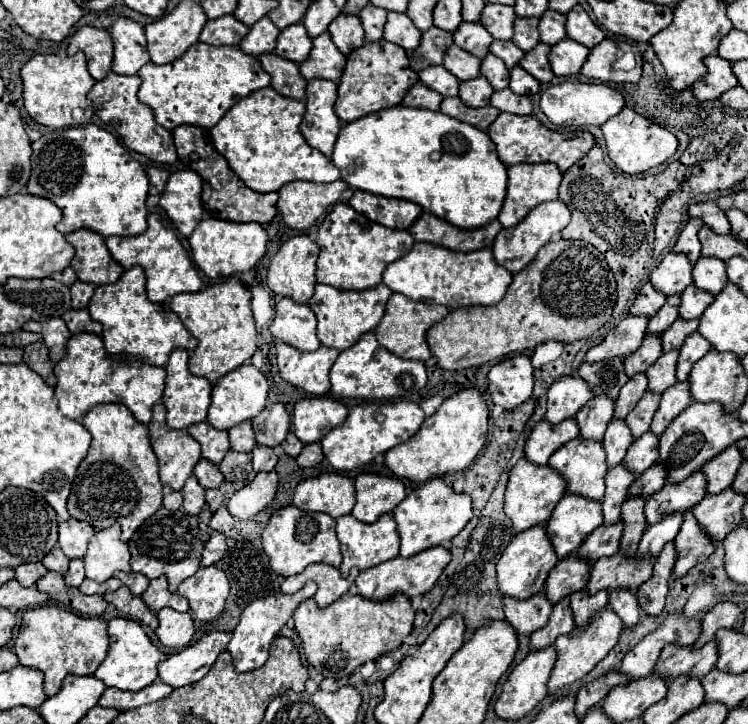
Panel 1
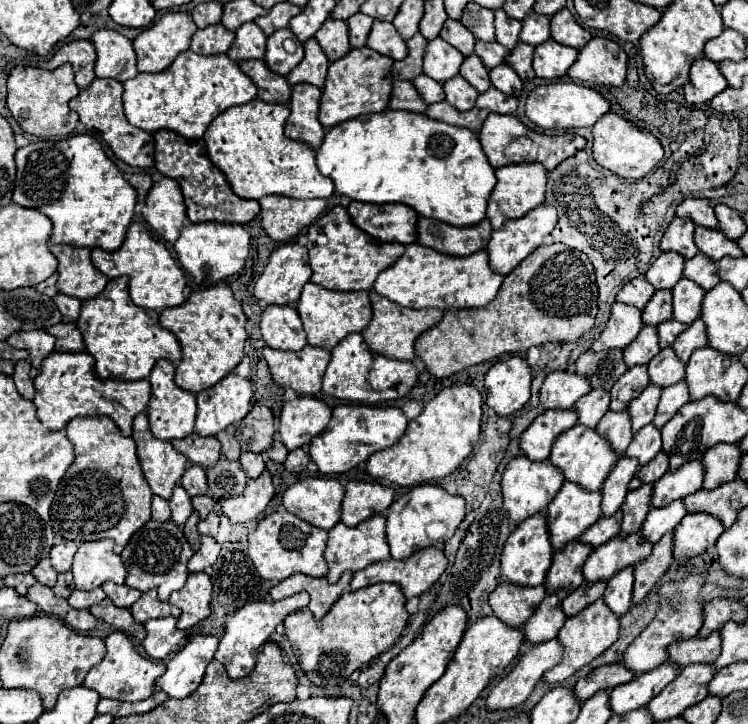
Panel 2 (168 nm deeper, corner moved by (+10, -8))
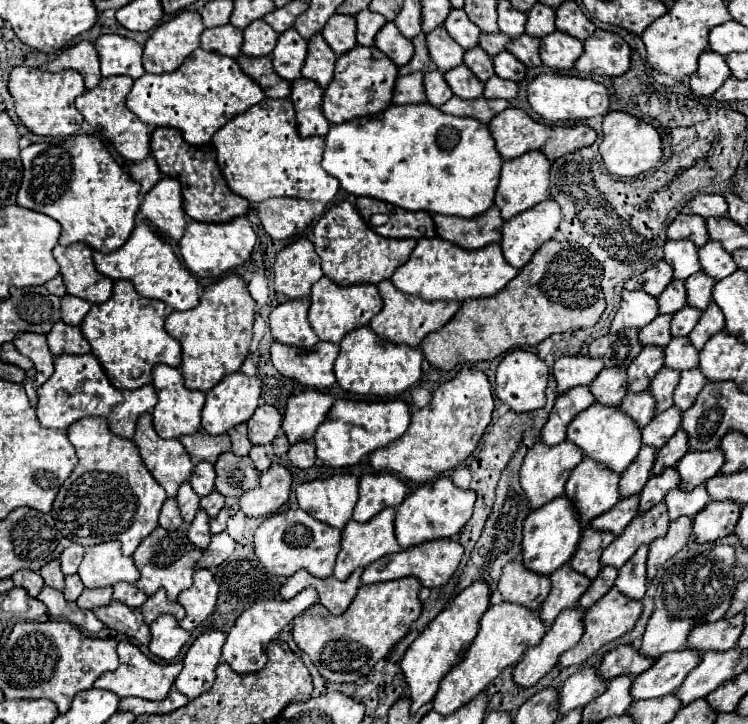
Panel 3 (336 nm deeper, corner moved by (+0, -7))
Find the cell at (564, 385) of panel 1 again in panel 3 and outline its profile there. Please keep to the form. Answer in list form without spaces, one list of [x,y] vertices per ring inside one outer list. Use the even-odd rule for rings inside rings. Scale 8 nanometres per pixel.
[[[564,355],[554,363],[554,377],[558,383],[558,393],[564,393],[576,385],[590,385],[598,373],[604,369],[600,357],[590,355]]]

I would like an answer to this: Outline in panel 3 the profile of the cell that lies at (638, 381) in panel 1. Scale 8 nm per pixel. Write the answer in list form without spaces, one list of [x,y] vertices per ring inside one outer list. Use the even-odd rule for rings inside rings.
[[[644,345],[636,359],[628,365],[628,391],[638,393],[648,389],[652,377],[664,365],[664,347]]]

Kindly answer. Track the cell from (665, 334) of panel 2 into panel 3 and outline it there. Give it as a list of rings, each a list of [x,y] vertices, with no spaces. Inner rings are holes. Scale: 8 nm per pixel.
[[[690,305],[682,307],[678,313],[674,313],[672,317],[672,337],[686,337],[694,325],[698,323],[702,311],[700,309],[694,309]]]

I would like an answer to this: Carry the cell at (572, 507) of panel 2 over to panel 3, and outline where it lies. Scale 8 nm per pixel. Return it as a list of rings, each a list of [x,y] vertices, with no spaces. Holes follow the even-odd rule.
[[[584,457],[580,465],[576,465],[566,481],[566,497],[574,501],[582,517],[582,525],[588,525],[594,517],[618,503],[618,481],[618,473],[606,465],[600,465],[598,461],[592,461],[590,457]]]

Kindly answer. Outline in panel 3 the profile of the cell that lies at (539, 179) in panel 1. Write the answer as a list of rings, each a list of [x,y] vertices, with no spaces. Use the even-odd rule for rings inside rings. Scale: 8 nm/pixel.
[[[530,151],[524,153],[518,159],[506,159],[502,163],[502,175],[500,175],[500,185],[494,197],[494,203],[498,205],[502,219],[508,221],[514,215],[538,205],[540,201],[548,199],[548,187],[550,187],[550,161],[546,159],[544,153],[540,151]]]

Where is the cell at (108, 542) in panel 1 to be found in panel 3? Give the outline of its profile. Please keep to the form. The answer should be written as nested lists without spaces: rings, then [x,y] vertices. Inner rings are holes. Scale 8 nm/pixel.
[[[110,541],[86,549],[78,575],[84,587],[108,587],[120,581],[136,583],[140,571],[136,569],[132,557],[122,555],[120,541]]]

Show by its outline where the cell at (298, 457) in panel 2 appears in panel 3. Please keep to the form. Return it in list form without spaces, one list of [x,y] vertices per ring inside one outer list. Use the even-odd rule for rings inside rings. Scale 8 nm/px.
[[[300,441],[300,443],[294,443],[288,451],[288,459],[294,467],[300,467],[300,469],[308,469],[314,465],[314,459],[316,459],[316,453],[314,453],[314,443],[310,441]]]

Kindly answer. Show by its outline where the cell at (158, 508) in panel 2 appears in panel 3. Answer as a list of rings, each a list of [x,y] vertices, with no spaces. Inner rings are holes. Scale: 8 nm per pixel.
[[[166,499],[162,511],[160,511],[160,527],[166,529],[166,531],[176,531],[180,529],[182,525],[182,517],[180,517],[180,511],[178,511],[178,505],[174,499]]]

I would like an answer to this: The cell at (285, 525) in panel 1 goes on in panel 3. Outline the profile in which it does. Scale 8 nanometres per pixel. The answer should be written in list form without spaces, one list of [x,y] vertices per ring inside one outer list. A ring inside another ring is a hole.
[[[286,509],[266,517],[254,531],[254,553],[264,569],[272,575],[290,577],[298,569],[306,569],[316,577],[332,575],[336,555],[340,551],[340,529],[324,525],[302,509]]]

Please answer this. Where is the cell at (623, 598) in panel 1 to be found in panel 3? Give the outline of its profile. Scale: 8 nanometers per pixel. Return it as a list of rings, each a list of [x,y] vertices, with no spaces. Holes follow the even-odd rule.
[[[642,545],[618,571],[614,585],[630,599],[642,599],[646,593],[646,555],[648,545]]]

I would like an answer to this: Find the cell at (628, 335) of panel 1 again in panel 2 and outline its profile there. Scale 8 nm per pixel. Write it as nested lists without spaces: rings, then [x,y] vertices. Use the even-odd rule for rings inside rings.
[[[618,302],[612,306],[610,320],[600,334],[600,338],[592,344],[592,352],[602,352],[602,350],[612,350],[612,348],[626,348],[630,342],[638,336],[642,328],[642,318],[640,310],[634,310],[634,306],[620,306]]]

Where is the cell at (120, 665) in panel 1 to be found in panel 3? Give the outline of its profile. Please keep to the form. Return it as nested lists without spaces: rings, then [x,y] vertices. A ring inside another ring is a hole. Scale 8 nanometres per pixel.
[[[120,641],[118,643],[118,657],[120,657],[118,669],[100,675],[96,679],[96,683],[94,683],[94,687],[112,691],[118,697],[142,697],[142,699],[150,699],[150,701],[162,701],[168,695],[168,691],[170,691],[172,683],[176,681],[178,673],[182,671],[182,663],[180,661],[160,665],[156,661],[150,661],[136,645],[132,645],[128,641]]]

